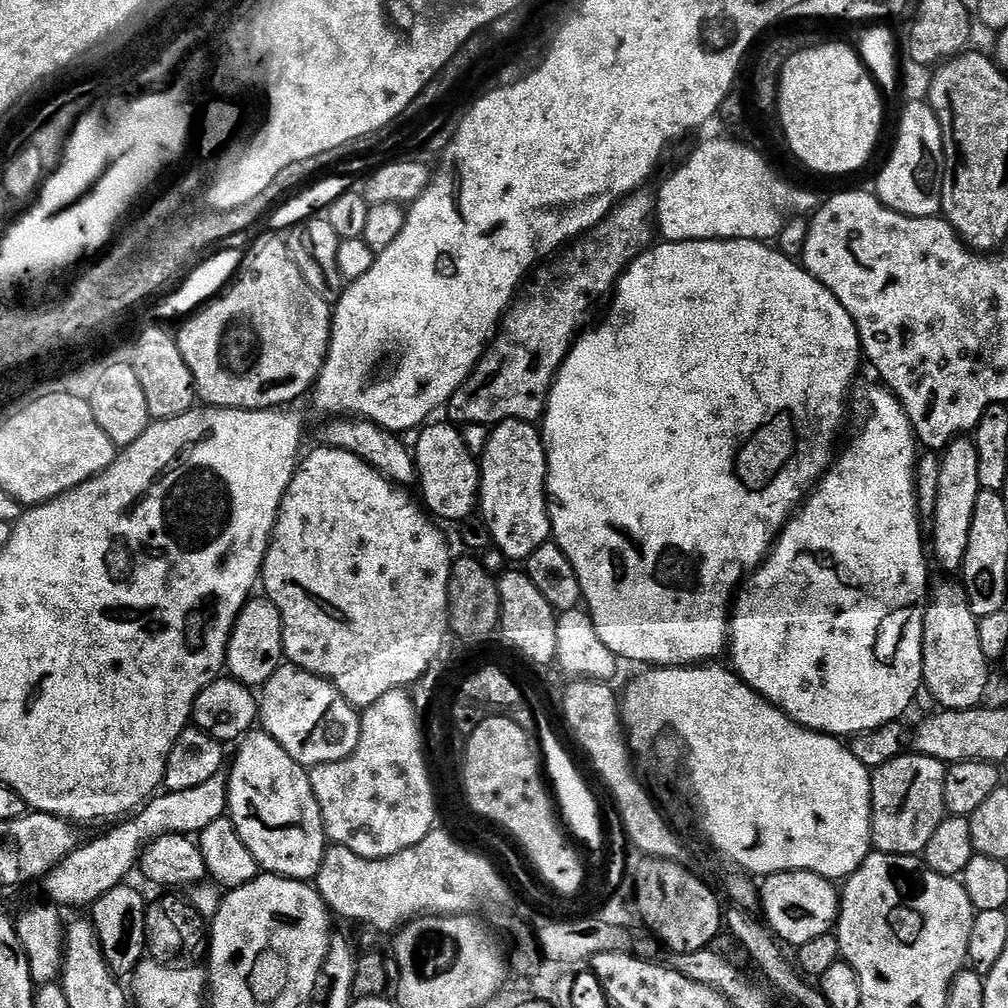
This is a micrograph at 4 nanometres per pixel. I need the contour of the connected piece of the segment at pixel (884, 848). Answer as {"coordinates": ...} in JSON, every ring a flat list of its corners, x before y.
{"coordinates":[[901,754,871,773,872,778,872,847,875,851,895,856,920,856,926,842,945,818,944,774,946,766,940,760,919,754]]}

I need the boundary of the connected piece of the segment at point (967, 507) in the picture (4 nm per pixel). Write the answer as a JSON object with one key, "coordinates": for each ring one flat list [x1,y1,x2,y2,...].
{"coordinates":[[957,438,943,449,940,461,937,504,930,521,930,552,934,564,944,572,959,573,964,566,966,546,970,546,970,522,974,522,974,502,982,491,978,482,978,450,968,438]]}

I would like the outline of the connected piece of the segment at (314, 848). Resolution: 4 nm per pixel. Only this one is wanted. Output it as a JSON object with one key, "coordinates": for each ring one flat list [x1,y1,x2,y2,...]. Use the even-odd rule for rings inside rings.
{"coordinates":[[253,730,239,741,240,750,236,754,236,762,228,777,227,815,234,822,242,842,250,854,260,863,265,873,274,876,288,876,292,880,305,882,315,881,320,867,328,853,330,841,324,831,322,810,318,806,318,798,314,798,314,786,308,777,309,769,294,762,278,742,263,730]]}

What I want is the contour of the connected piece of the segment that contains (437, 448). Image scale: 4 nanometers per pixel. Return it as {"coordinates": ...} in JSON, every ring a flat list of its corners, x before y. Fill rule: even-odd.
{"coordinates":[[451,422,432,423,425,423,419,429,420,437,416,444,414,443,418,489,420,488,424,495,422,504,437,521,459,522,477,511,480,498,480,466,477,457,472,456,470,450,466,450,463,431,457,425]]}

